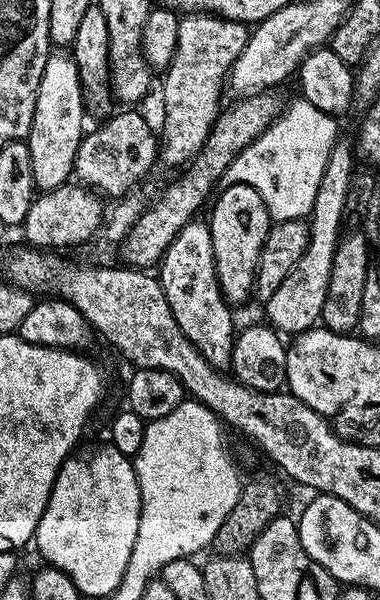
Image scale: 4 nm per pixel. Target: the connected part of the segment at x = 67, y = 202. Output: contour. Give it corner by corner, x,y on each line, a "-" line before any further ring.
66,185
38,194
31,205
31,213
27,213
27,221
23,228
24,242
34,249
61,249
57,247
81,247
98,237
107,219
106,200
95,190
82,185

